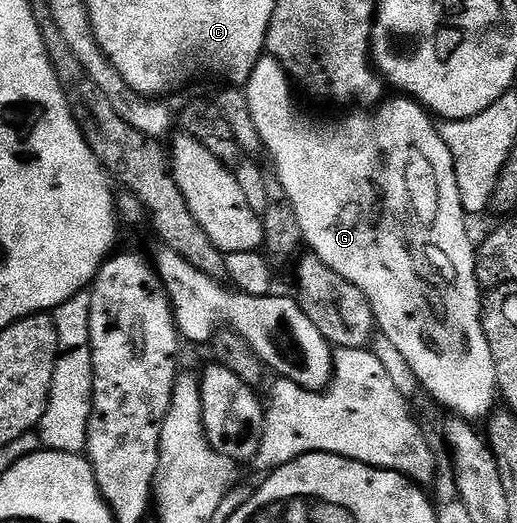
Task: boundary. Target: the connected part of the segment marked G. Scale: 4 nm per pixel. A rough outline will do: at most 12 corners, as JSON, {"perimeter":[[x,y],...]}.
{"perimeter":[[244,90],[305,246],[451,416],[500,388],[452,153],[421,103]]}

